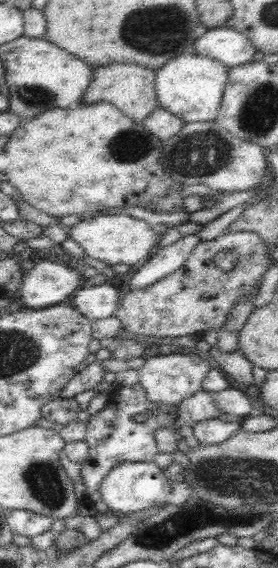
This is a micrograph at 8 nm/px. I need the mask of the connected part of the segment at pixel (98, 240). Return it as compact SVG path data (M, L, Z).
M110 212L108 215L83 219L78 224L70 226L67 230L67 237L72 238L83 247L84 252L91 258L102 260L108 265L127 264L130 267L144 263L153 252L153 246L157 242L157 235L152 226L143 220L137 220L125 212Z

